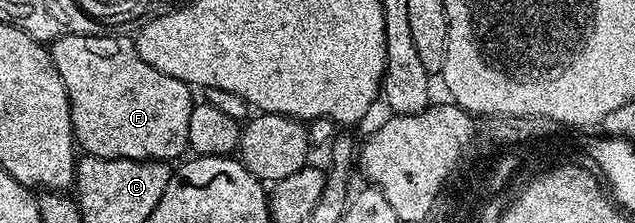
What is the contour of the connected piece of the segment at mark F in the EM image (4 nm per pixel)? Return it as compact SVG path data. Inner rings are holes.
M67 33L63 37L54 38L50 42L49 52L53 63L57 67L57 75L61 75L61 83L65 83L65 91L71 108L71 126L75 132L75 144L88 157L100 157L101 159L133 159L134 161L166 161L174 162L174 157L182 158L188 152L189 146L189 115L193 104L192 86L181 79L173 79L173 75L165 75L157 71L157 67L149 67L145 59L135 50L135 42L130 36L121 37L90 37L88 33Z

